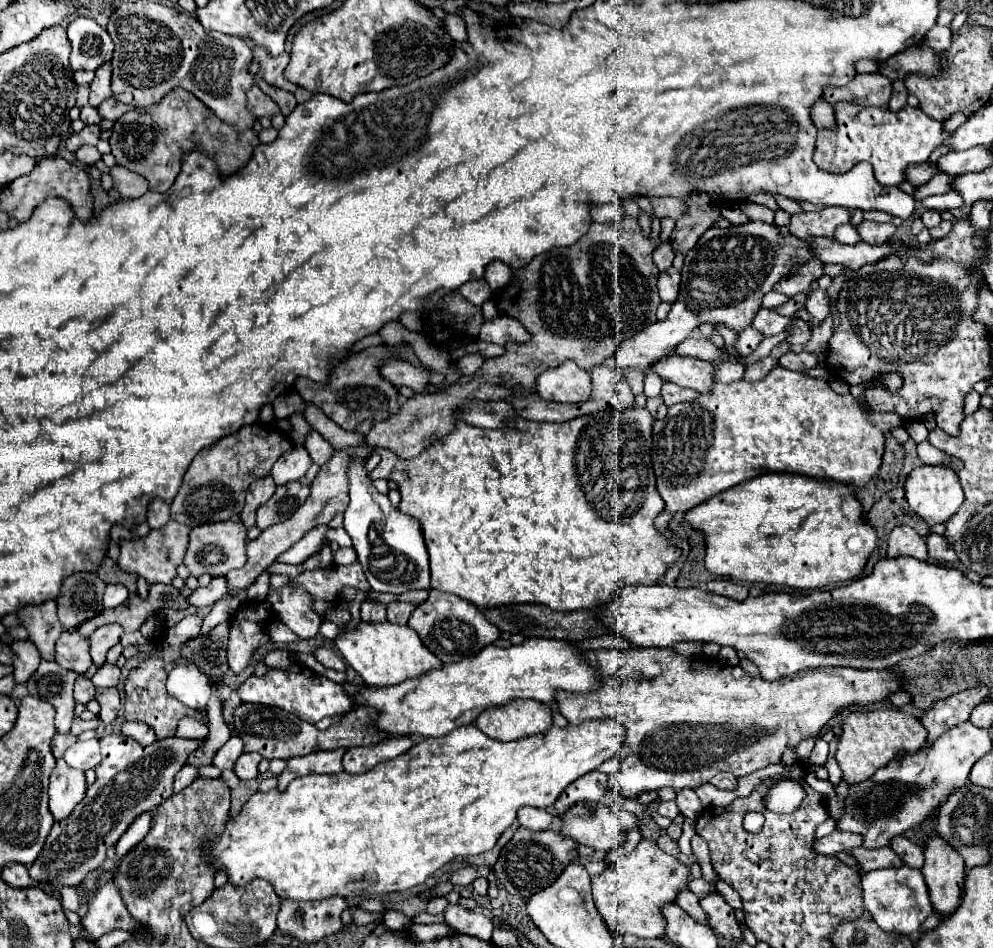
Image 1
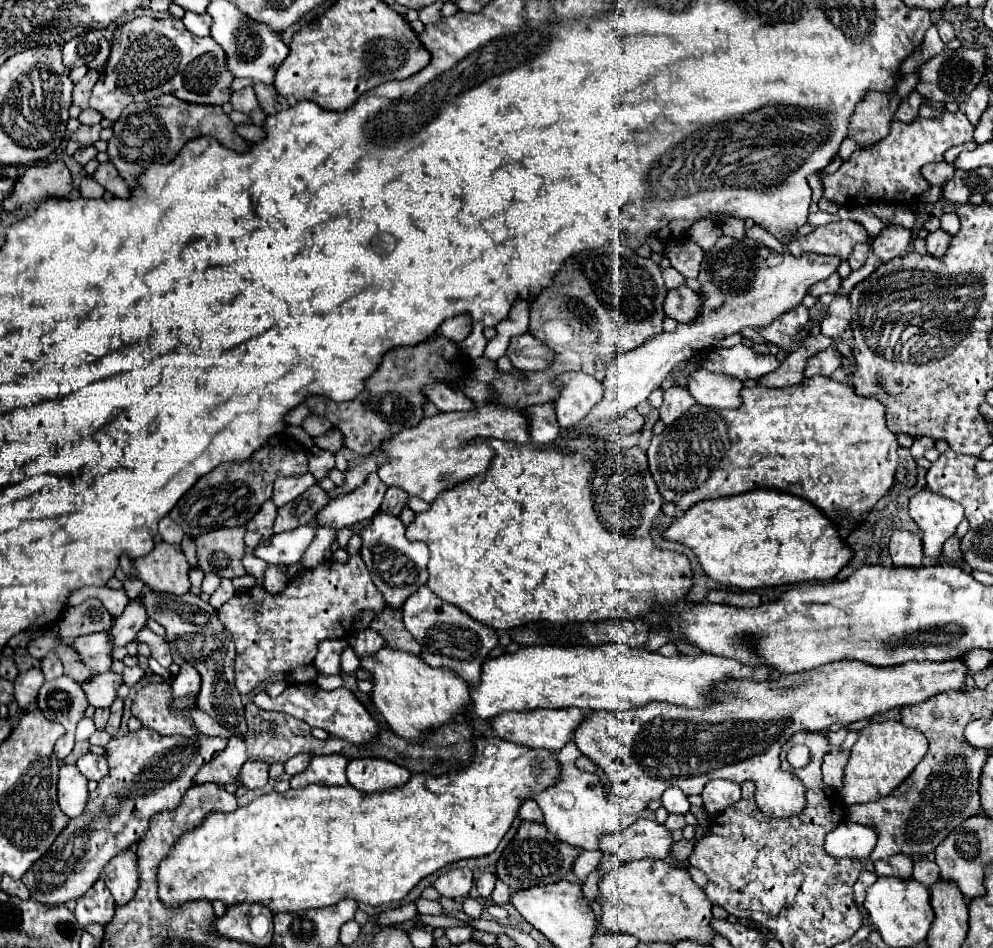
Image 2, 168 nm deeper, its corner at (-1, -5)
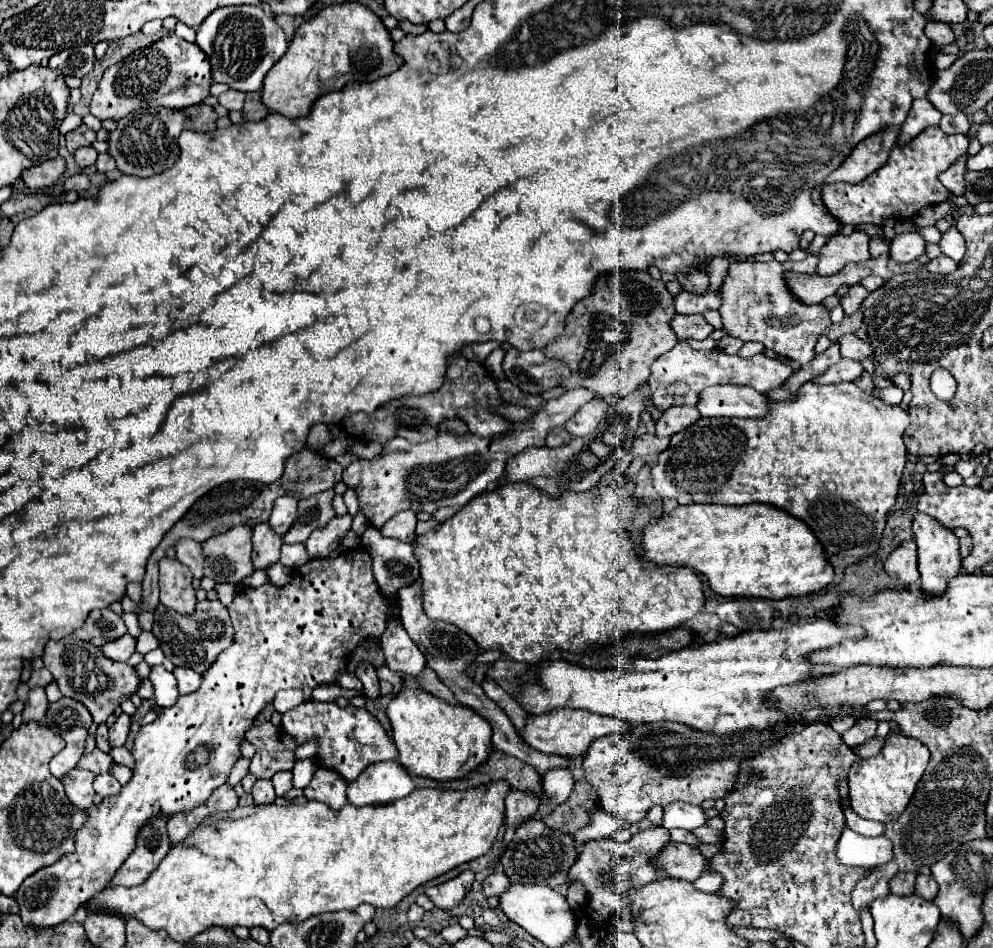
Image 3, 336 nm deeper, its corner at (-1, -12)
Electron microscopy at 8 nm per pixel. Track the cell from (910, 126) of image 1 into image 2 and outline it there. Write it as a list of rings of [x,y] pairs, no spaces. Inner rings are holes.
[[[945,113],[941,119],[917,119],[913,123],[893,121],[889,135],[865,151],[855,151],[849,161],[841,165],[833,175],[821,175],[825,187],[825,199],[841,207],[859,207],[871,201],[887,201],[893,205],[905,205],[915,201],[929,189],[929,183],[921,175],[921,167],[933,161],[943,161],[943,153],[955,145],[973,139],[973,125],[967,117],[957,113]]]

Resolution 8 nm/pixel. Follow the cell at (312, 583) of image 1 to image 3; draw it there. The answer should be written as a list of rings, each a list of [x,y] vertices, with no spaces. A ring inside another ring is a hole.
[[[365,548],[361,550],[345,550],[341,552],[337,558],[321,558],[321,560],[309,560],[307,564],[303,564],[301,568],[295,568],[293,570],[293,580],[283,586],[283,588],[277,588],[277,586],[271,586],[271,584],[263,584],[259,588],[247,588],[247,590],[241,590],[235,600],[231,602],[231,606],[227,608],[229,614],[231,614],[231,622],[233,622],[233,628],[235,628],[235,640],[233,640],[233,646],[229,646],[229,650],[221,652],[217,662],[213,662],[213,666],[203,674],[203,682],[201,686],[191,692],[191,694],[185,694],[185,696],[179,696],[177,702],[171,706],[171,708],[165,708],[161,710],[161,714],[157,716],[155,722],[147,724],[147,726],[141,726],[141,730],[137,732],[135,736],[135,742],[133,742],[133,748],[131,748],[131,756],[135,760],[135,766],[133,766],[133,776],[131,780],[121,786],[119,794],[115,794],[115,798],[103,798],[101,804],[93,806],[91,810],[87,810],[89,818],[85,820],[85,824],[81,826],[81,830],[77,830],[75,834],[75,852],[73,854],[67,854],[65,858],[59,858],[53,866],[45,866],[41,870],[37,870],[37,874],[31,874],[23,884],[21,884],[21,890],[17,890],[17,902],[19,902],[19,908],[21,908],[21,918],[25,924],[33,924],[33,926],[57,926],[65,920],[69,920],[81,904],[85,904],[87,900],[93,898],[93,894],[101,892],[107,882],[111,880],[111,876],[119,870],[119,866],[125,862],[125,858],[131,854],[133,846],[137,844],[137,834],[141,830],[141,826],[145,826],[151,818],[157,818],[157,816],[167,816],[171,818],[173,814],[181,814],[181,812],[189,812],[197,806],[201,806],[209,794],[223,786],[233,764],[239,760],[239,742],[245,738],[245,730],[253,724],[253,718],[269,704],[273,702],[275,694],[279,690],[287,690],[287,688],[303,688],[303,686],[309,686],[309,688],[315,688],[315,686],[321,686],[321,684],[333,684],[333,678],[335,678],[335,672],[341,670],[345,666],[345,656],[349,656],[353,652],[353,648],[357,646],[357,642],[361,642],[363,638],[371,636],[371,638],[379,638],[385,630],[385,622],[387,622],[387,616],[389,614],[399,614],[399,604],[395,600],[395,608],[383,598],[383,594],[379,592],[377,584],[375,584],[375,578],[371,574],[371,556]]]

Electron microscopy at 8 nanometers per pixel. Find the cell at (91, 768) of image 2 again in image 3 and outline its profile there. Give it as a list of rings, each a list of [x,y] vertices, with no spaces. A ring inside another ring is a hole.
[[[97,774],[93,786],[95,786],[95,792],[97,792],[99,796],[103,796],[103,798],[117,794],[117,790],[121,788],[121,784],[119,784],[111,774]]]

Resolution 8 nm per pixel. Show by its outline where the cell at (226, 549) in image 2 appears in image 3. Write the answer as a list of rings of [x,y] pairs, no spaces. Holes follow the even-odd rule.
[[[235,526],[225,534],[209,538],[203,546],[205,576],[215,582],[239,584],[253,574],[251,528]]]

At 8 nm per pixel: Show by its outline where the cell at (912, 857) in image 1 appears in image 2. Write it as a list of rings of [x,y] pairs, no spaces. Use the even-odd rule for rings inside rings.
[[[929,859],[915,861],[915,865],[913,865],[913,879],[919,881],[919,883],[923,883],[925,887],[933,887],[939,881],[937,863],[933,863]]]

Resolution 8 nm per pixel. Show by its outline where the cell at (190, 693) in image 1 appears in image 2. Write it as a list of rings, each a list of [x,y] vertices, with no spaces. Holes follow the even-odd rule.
[[[183,663],[171,689],[173,689],[173,697],[181,697],[181,695],[187,695],[187,693],[193,693],[193,691],[199,691],[201,687],[201,679],[199,679],[199,673],[197,669],[191,665],[191,663]]]

